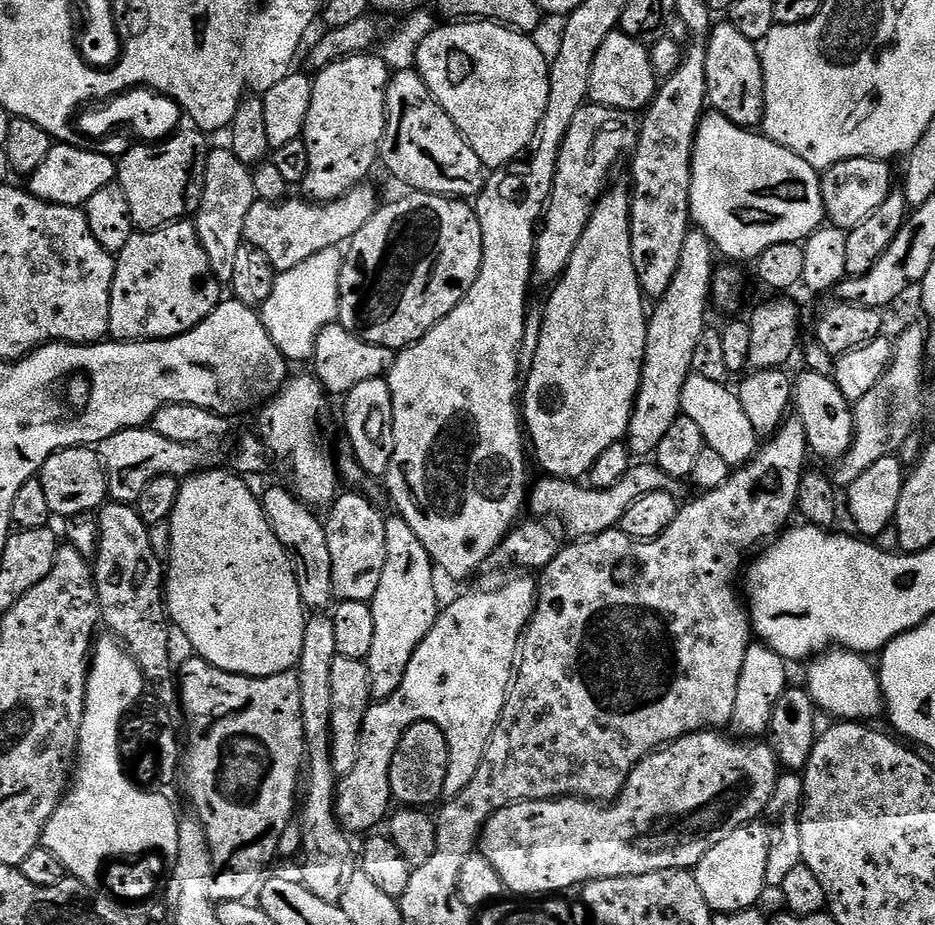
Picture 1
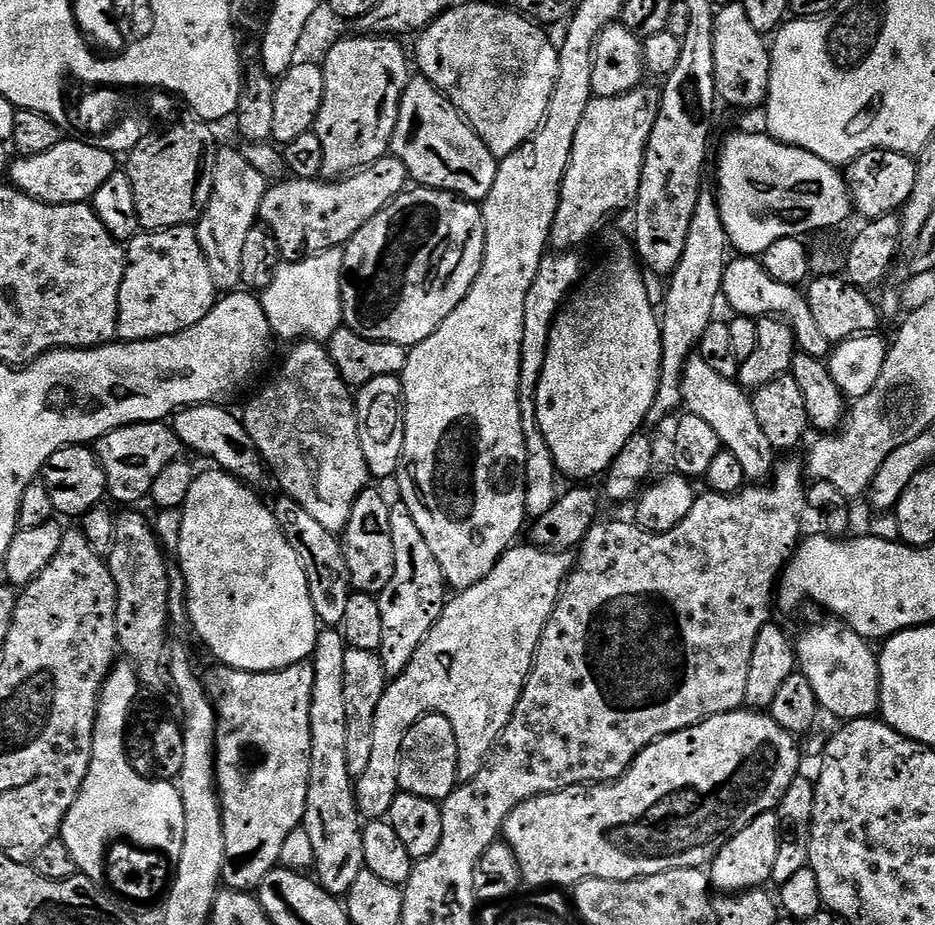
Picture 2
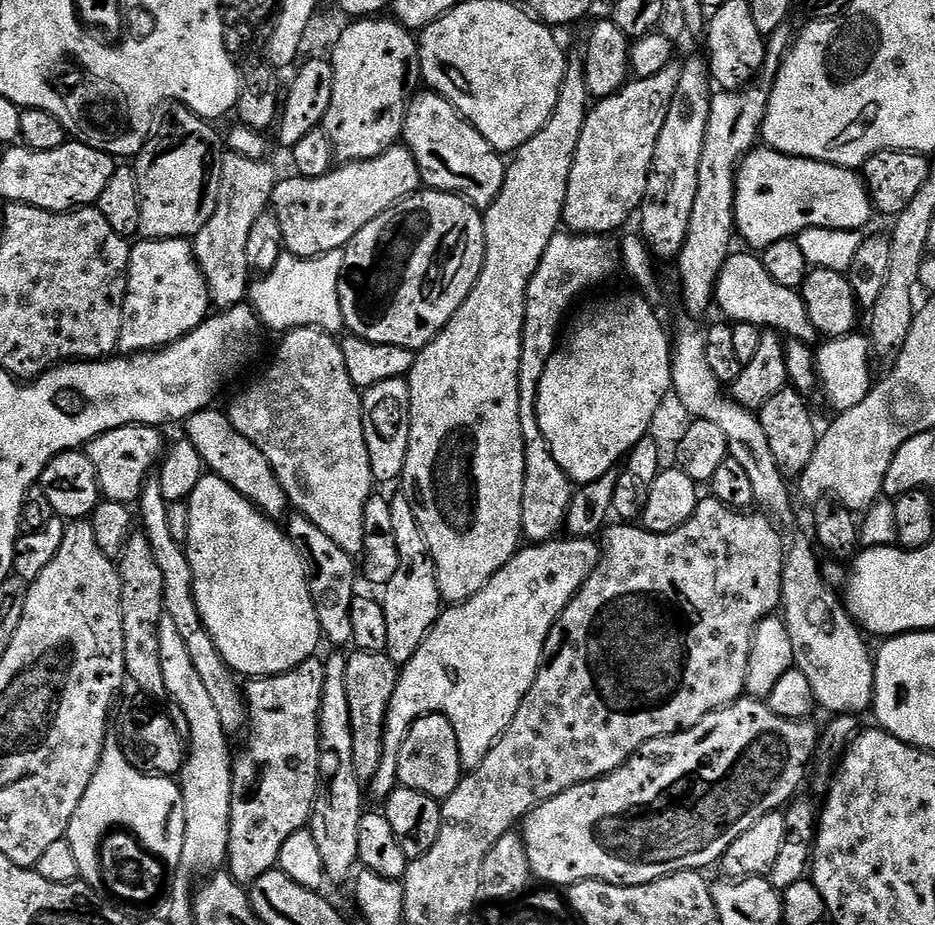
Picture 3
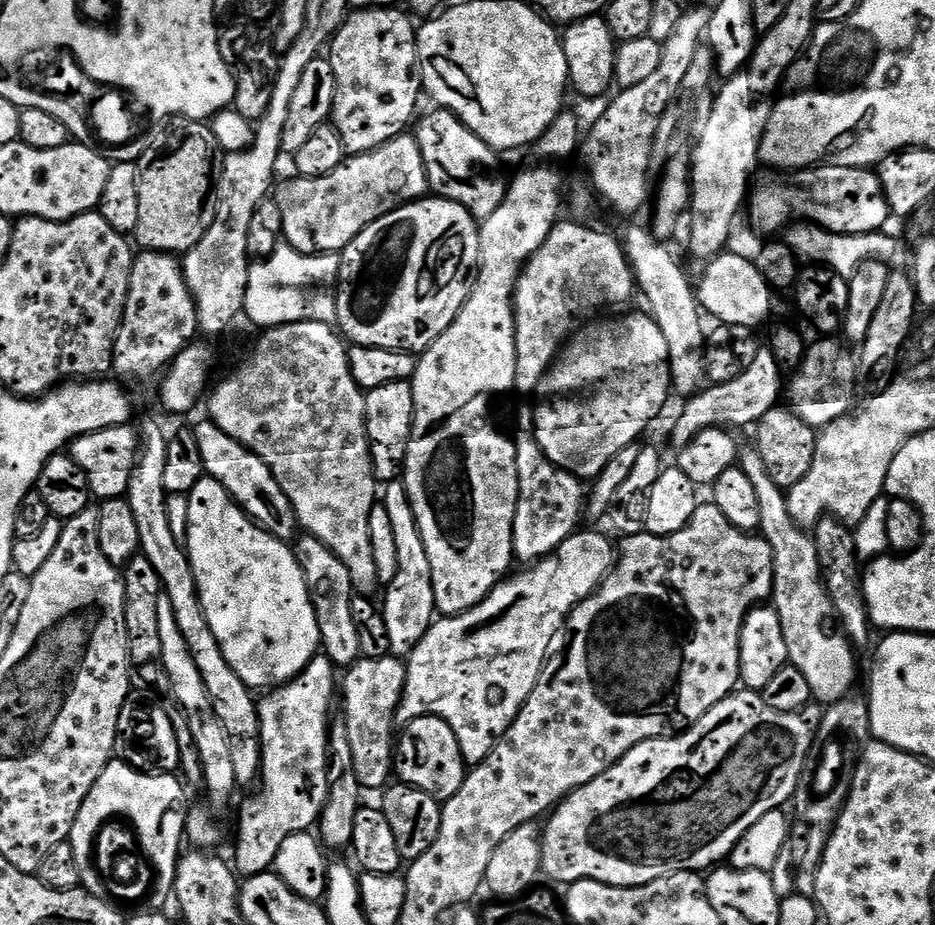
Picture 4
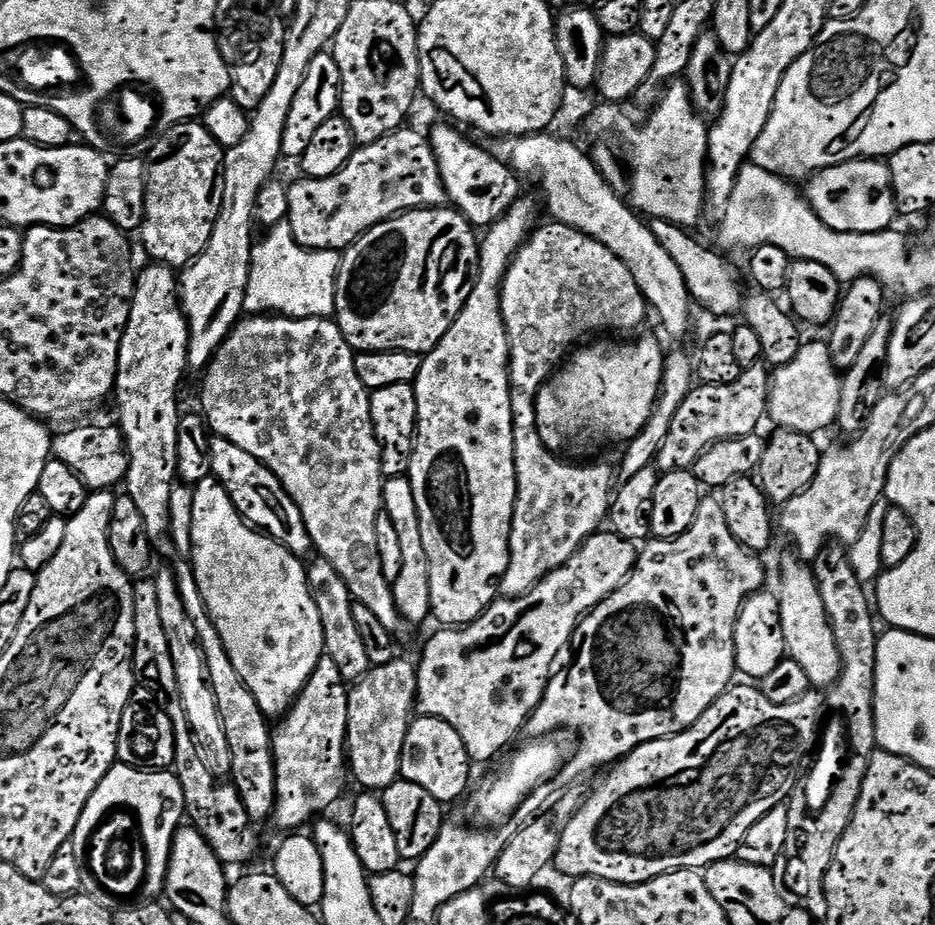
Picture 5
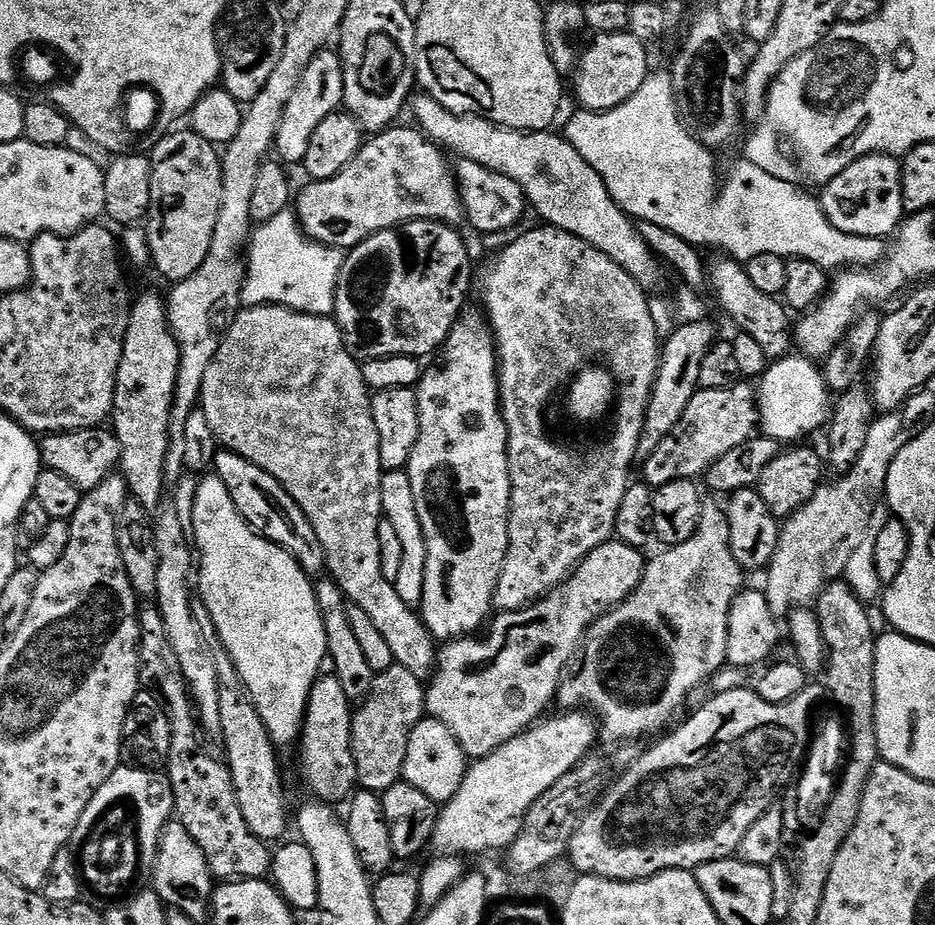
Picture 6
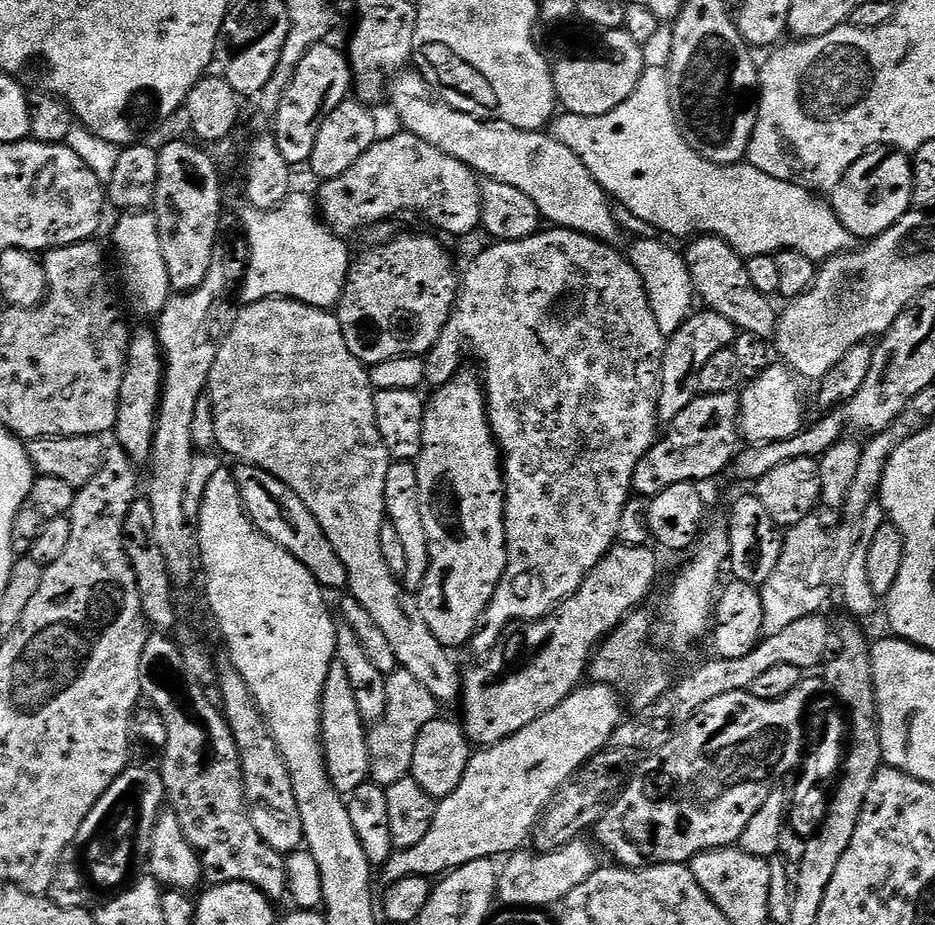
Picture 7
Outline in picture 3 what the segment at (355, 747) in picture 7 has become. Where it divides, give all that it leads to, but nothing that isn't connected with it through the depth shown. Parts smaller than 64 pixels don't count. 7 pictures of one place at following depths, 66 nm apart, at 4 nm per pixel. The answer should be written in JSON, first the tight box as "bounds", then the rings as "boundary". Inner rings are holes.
{"bounds":[226,660,325,886],"boundary":[[[304,660],[296,668],[277,676],[252,678],[246,684],[248,701],[248,749],[234,760],[232,777],[232,813],[230,814],[230,846],[226,871],[237,884],[250,886],[262,874],[273,871],[279,862],[282,844],[296,831],[307,829],[312,807],[320,790],[319,706],[322,702],[325,661]]]}

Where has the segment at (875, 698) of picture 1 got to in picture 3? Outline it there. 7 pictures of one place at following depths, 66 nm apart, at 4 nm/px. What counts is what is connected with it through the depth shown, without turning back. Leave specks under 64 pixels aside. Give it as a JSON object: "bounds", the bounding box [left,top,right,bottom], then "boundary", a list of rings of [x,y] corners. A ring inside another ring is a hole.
{"bounds":[782,536,874,714],"boundary":[[[796,536],[787,541],[782,570],[782,619],[794,645],[794,666],[806,674],[817,705],[828,714],[867,713],[874,694],[873,653],[868,653],[865,633],[849,616],[841,597],[828,589],[816,561],[817,549],[809,537],[808,540]]]}

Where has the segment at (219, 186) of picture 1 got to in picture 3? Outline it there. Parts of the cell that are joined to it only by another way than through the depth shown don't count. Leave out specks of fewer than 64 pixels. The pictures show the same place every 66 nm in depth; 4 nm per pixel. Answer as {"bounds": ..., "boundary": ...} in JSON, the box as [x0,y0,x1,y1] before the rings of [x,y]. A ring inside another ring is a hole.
{"bounds":[194,151,278,309],"boundary":[[[231,151],[223,157],[216,209],[210,222],[206,222],[206,226],[202,226],[194,238],[196,261],[208,283],[209,301],[217,309],[243,304],[249,295],[250,271],[247,268],[246,242],[249,241],[250,228],[255,220],[271,205],[272,192],[278,183],[278,175],[268,163],[267,159],[251,161]]]}

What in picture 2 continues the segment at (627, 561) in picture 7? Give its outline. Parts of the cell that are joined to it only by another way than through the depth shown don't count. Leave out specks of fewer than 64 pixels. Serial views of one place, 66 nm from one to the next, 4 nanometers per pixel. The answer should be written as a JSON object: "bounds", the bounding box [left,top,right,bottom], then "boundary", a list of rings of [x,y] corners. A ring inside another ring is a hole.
{"bounds":[354,546,574,821],"boundary":[[[535,546],[520,547],[509,548],[494,566],[494,570],[490,570],[490,574],[482,578],[482,582],[457,591],[453,595],[456,597],[453,600],[451,597],[445,603],[436,624],[418,646],[406,670],[387,685],[374,712],[370,764],[366,772],[354,780],[356,806],[365,821],[383,820],[389,815],[396,795],[400,792],[398,766],[402,738],[406,738],[408,731],[421,717],[427,714],[444,716],[450,722],[450,726],[454,726],[458,742],[456,777],[461,783],[474,778],[478,770],[482,770],[482,766],[488,761],[488,755],[492,753],[497,740],[504,733],[504,727],[514,714],[514,706],[524,693],[524,683],[528,681],[532,661],[536,658],[536,647],[542,638],[546,622],[554,610],[561,587],[568,579],[568,573],[572,571],[574,563],[571,551],[557,552]]]}

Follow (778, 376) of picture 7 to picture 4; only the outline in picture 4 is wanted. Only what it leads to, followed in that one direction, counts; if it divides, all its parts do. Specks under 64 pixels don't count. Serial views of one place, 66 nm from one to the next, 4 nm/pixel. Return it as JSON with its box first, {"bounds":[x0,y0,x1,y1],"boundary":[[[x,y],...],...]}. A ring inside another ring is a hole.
{"bounds":[786,338,856,429],"boundary":[[[820,338],[805,349],[802,363],[795,369],[790,386],[786,388],[788,406],[792,412],[814,429],[821,429],[834,420],[847,415],[852,408],[850,400],[855,397],[856,366],[850,355],[842,356],[841,346],[834,338]]]}

